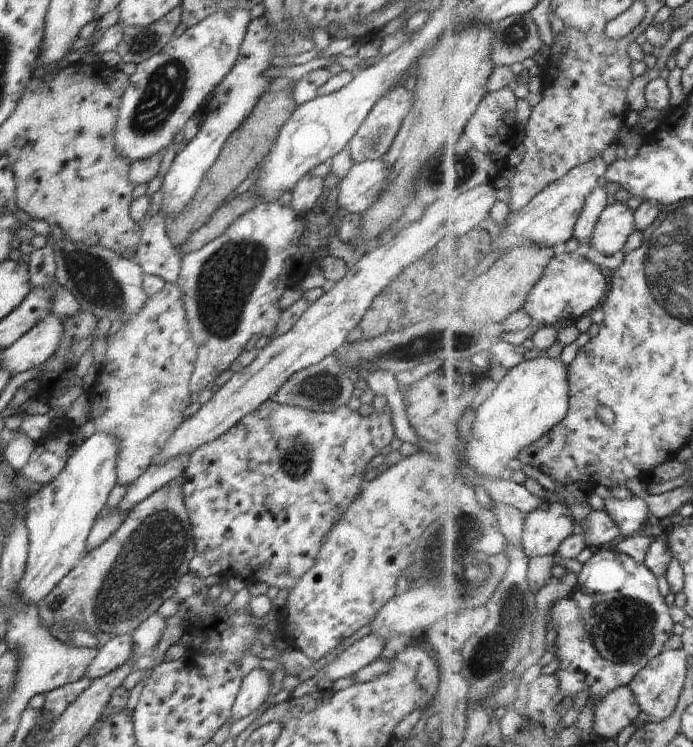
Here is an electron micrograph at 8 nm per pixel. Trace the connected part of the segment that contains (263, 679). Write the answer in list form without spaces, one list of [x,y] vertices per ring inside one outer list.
[[[253,669],[241,682],[231,708],[234,721],[256,712],[271,691],[271,675],[264,669]]]

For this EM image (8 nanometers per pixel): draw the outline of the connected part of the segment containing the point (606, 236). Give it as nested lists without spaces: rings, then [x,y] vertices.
[[[628,202],[610,205],[601,214],[592,245],[607,255],[622,252],[630,240],[630,234],[639,230],[636,211]]]

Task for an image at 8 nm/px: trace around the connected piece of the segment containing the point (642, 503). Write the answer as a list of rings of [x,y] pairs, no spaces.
[[[643,497],[606,499],[606,510],[621,526],[623,538],[635,535],[646,522],[652,521],[650,503]]]

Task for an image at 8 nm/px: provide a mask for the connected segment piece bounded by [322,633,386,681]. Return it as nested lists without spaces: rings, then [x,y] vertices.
[[[368,633],[345,651],[342,651],[322,672],[323,676],[336,679],[354,674],[386,654],[385,640],[375,634]]]

